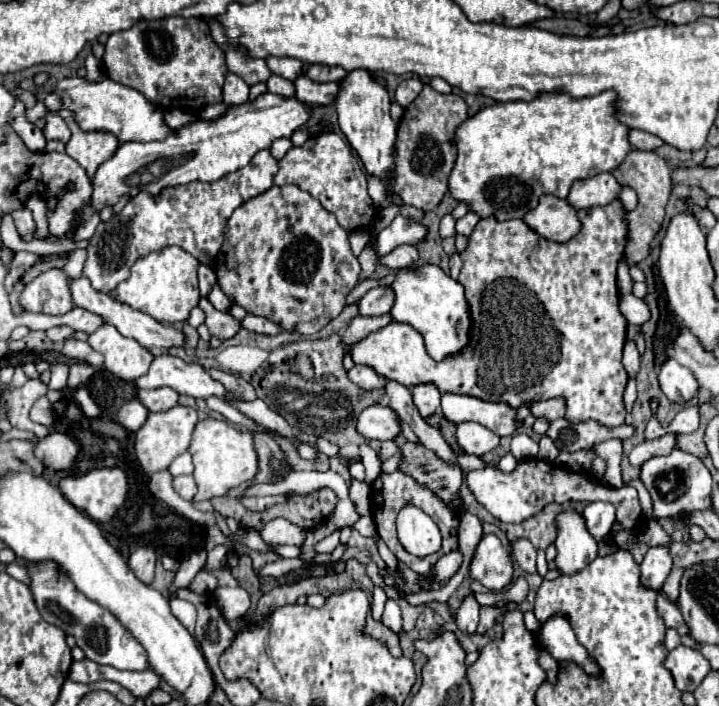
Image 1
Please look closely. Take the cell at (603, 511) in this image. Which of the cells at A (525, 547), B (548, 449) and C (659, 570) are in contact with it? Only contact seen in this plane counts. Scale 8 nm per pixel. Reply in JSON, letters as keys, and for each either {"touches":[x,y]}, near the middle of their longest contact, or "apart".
{"A":"apart","B":"apart","C":"apart"}

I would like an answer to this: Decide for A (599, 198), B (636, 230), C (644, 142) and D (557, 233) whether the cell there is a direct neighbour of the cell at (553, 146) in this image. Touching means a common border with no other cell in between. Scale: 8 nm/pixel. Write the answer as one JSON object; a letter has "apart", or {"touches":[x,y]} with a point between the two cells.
{"A":{"touches":[586,178]},"B":{"touches":[622,160]},"C":{"touches":[629,139]},"D":{"touches":[540,198]}}

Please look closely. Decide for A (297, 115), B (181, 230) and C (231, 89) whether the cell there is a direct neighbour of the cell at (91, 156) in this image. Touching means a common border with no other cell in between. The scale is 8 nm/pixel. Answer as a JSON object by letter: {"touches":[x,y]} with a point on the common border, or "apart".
{"A":{"touches":[105,159]},"B":"apart","C":"apart"}

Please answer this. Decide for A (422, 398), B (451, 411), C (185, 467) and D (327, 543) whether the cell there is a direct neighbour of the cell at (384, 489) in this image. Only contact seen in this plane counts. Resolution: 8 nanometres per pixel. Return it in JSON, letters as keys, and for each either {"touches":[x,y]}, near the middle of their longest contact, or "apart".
{"A":"apart","B":"apart","C":"apart","D":"apart"}

